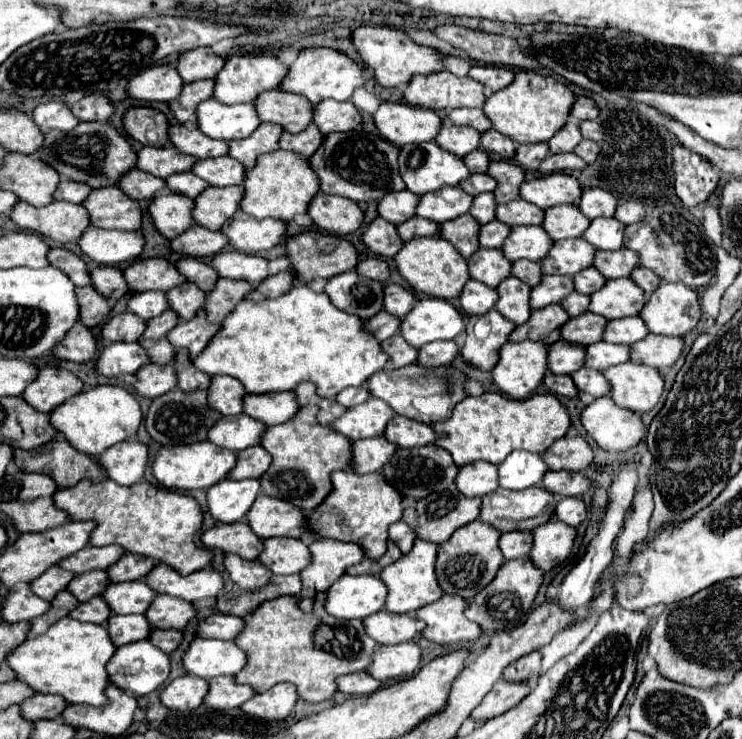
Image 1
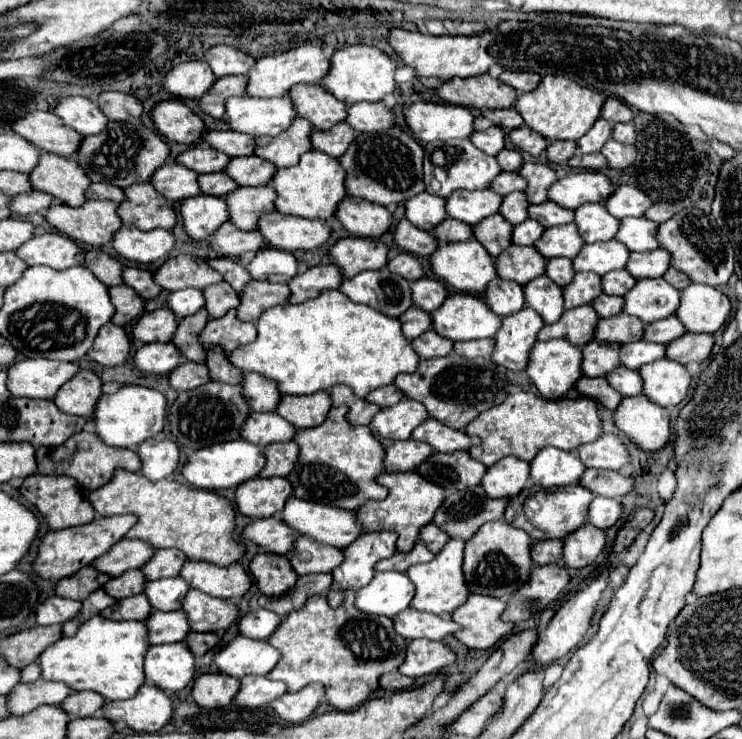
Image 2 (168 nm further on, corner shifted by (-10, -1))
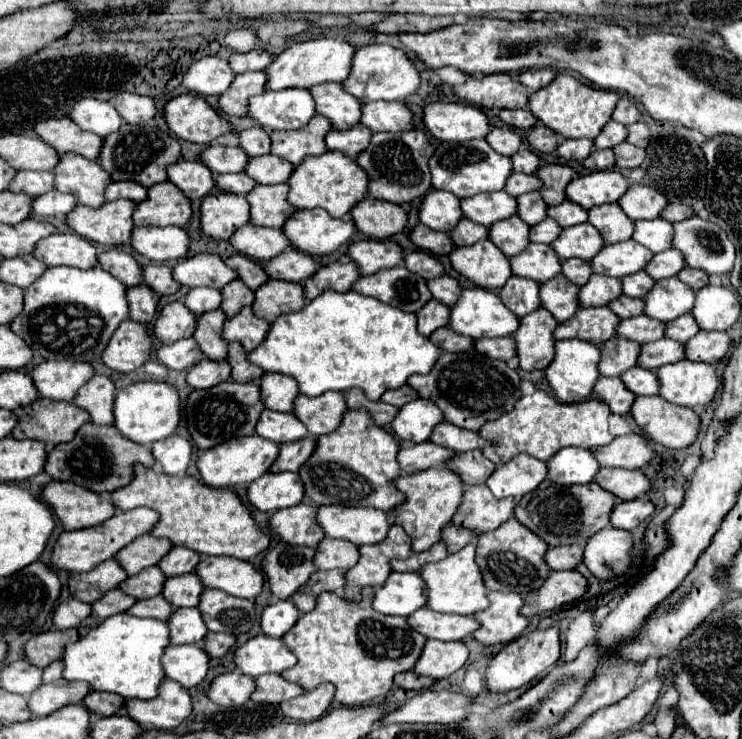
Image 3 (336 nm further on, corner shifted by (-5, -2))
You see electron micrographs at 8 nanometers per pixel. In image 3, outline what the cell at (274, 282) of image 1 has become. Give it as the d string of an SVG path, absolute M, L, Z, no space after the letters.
M329 263L321 267L313 277L301 281L305 287L307 301L319 297L325 289L333 289L337 293L351 291L353 283L359 279L359 269L355 263Z

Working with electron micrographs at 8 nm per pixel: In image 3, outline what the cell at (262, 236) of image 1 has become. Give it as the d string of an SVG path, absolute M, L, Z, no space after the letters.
M325 209L297 211L283 227L293 247L309 255L329 255L347 243L357 227L351 219L335 219Z

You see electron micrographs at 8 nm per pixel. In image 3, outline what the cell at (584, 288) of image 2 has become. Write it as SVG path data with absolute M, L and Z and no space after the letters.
M593 275L589 283L581 287L579 301L581 307L603 307L621 295L623 295L621 279L613 279L607 275Z

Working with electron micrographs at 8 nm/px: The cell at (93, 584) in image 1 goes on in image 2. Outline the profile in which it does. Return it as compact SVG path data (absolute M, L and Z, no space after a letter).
M128 570L128 572L124 572L122 576L116 576L116 578L108 580L102 588L106 590L108 596L120 600L120 598L126 598L126 596L140 594L144 582L146 582L146 580L144 580L142 572L138 572L138 570Z

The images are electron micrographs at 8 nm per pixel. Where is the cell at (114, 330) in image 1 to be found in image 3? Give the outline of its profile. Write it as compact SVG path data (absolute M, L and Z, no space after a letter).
M173 301L163 307L163 311L155 323L153 335L157 339L161 339L163 343L173 343L173 341L191 337L193 329L197 327L197 317L199 315L191 313L183 305L183 301Z

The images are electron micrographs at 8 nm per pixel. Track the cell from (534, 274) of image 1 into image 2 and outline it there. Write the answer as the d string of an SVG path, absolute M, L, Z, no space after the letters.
M552 258L550 262L546 262L546 276L550 276L550 280L554 280L554 284L558 286L566 286L570 284L574 270L572 270L572 260L570 258Z

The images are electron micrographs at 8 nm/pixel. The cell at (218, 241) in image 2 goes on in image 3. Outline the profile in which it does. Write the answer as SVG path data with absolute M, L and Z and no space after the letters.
M245 225L241 227L229 243L243 255L253 257L257 261L269 261L283 251L291 249L291 241L285 237L283 229L271 229L271 227L257 227L257 225Z

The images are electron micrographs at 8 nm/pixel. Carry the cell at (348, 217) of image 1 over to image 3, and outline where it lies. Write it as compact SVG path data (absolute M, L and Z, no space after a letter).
M375 197L363 199L359 205L355 205L351 213L357 229L373 239L387 239L401 233L407 225L409 215L405 207Z

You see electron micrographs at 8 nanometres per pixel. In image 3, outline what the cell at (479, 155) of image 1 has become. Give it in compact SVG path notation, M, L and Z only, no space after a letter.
M523 149L523 151L515 153L511 159L513 159L515 171L519 171L519 173L533 175L541 167L541 157L531 149Z

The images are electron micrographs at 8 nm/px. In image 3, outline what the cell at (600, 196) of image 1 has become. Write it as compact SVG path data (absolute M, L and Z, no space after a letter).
M633 185L619 201L621 209L631 217L633 221L637 219L655 219L661 215L661 209L667 205L667 197L653 187L643 187L643 185Z

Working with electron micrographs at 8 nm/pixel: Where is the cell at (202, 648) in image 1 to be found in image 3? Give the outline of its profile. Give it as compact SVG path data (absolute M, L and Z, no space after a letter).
M257 635L245 645L235 649L235 665L245 675L259 677L265 673L281 673L297 663L297 657L289 647L275 637Z

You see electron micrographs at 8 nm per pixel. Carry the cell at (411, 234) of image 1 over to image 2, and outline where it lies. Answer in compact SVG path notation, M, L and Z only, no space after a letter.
M446 218L446 220L442 220L442 224L432 228L432 234L440 244L458 242L458 240L470 240L472 238L472 226L468 226L468 224L460 222L460 220Z

